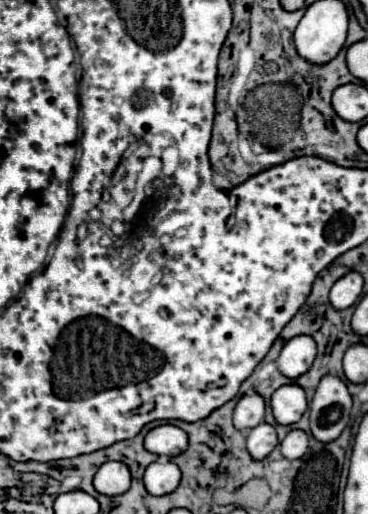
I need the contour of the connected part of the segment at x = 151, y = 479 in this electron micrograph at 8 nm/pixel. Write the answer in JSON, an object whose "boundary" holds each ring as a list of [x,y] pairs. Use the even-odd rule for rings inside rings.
{"boundary":[[[159,459],[147,467],[143,481],[145,481],[145,489],[151,495],[167,495],[177,489],[181,481],[181,471],[169,459]]]}

